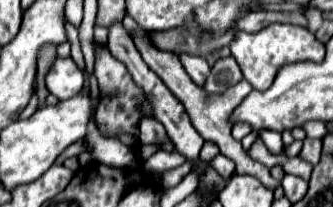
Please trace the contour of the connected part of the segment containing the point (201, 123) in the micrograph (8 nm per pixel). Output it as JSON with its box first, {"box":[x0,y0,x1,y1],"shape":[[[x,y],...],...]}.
{"box":[123,16,281,190],"shape":[[[125,16],[125,20],[123,20],[123,26],[127,28],[127,30],[133,30],[133,40],[135,40],[135,46],[137,46],[137,50],[141,52],[141,56],[143,56],[143,60],[151,66],[151,70],[155,72],[155,74],[159,74],[161,76],[161,80],[165,82],[165,86],[183,102],[183,106],[185,106],[185,110],[187,110],[187,114],[189,114],[189,118],[191,118],[191,122],[193,122],[193,126],[197,128],[197,132],[205,138],[205,140],[211,140],[211,142],[215,142],[217,146],[219,146],[219,150],[221,150],[221,154],[225,154],[227,158],[231,158],[235,164],[237,164],[237,172],[239,174],[249,174],[249,176],[255,176],[257,180],[261,180],[267,188],[271,188],[271,190],[275,190],[281,182],[279,180],[275,180],[271,174],[269,174],[269,168],[267,166],[263,166],[261,162],[255,162],[255,160],[251,160],[249,156],[247,156],[247,152],[241,148],[241,142],[237,142],[233,136],[231,136],[231,122],[229,122],[229,114],[233,112],[233,108],[235,106],[239,106],[241,104],[241,100],[253,90],[251,86],[249,86],[249,82],[245,82],[245,80],[241,80],[237,86],[233,86],[233,88],[229,88],[227,90],[227,94],[221,94],[221,96],[213,96],[213,94],[205,94],[195,82],[191,82],[191,78],[189,78],[189,74],[183,70],[183,66],[181,66],[181,62],[179,62],[179,58],[177,58],[177,54],[173,54],[173,52],[161,52],[161,50],[157,50],[157,48],[153,48],[151,46],[151,42],[149,42],[149,38],[145,38],[145,30],[141,28],[141,26],[135,26],[133,24],[133,20],[129,18],[129,16]]]}

